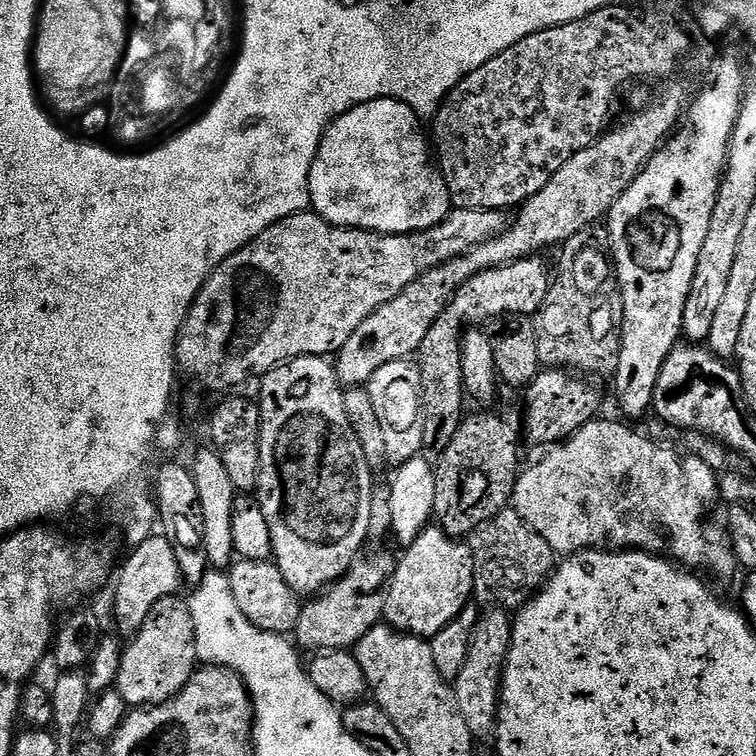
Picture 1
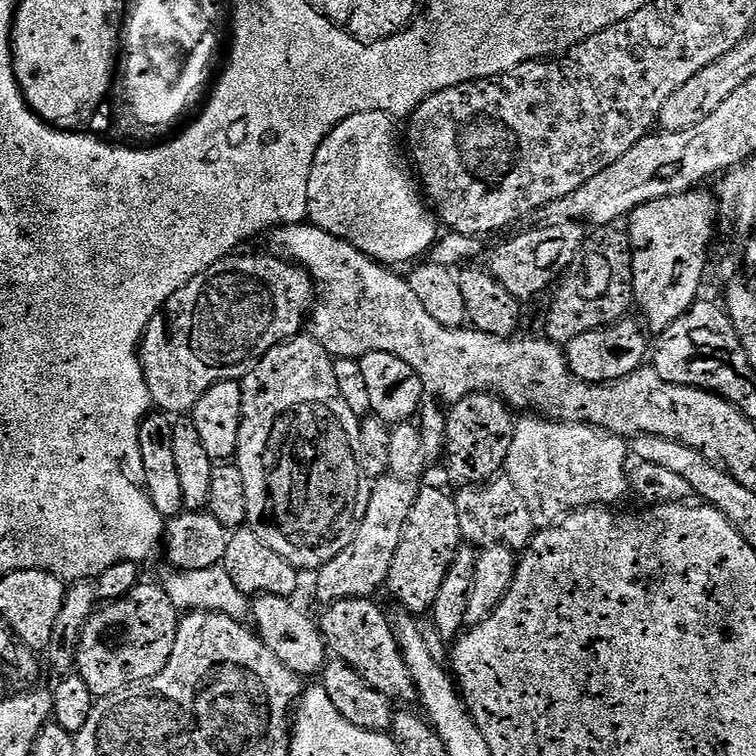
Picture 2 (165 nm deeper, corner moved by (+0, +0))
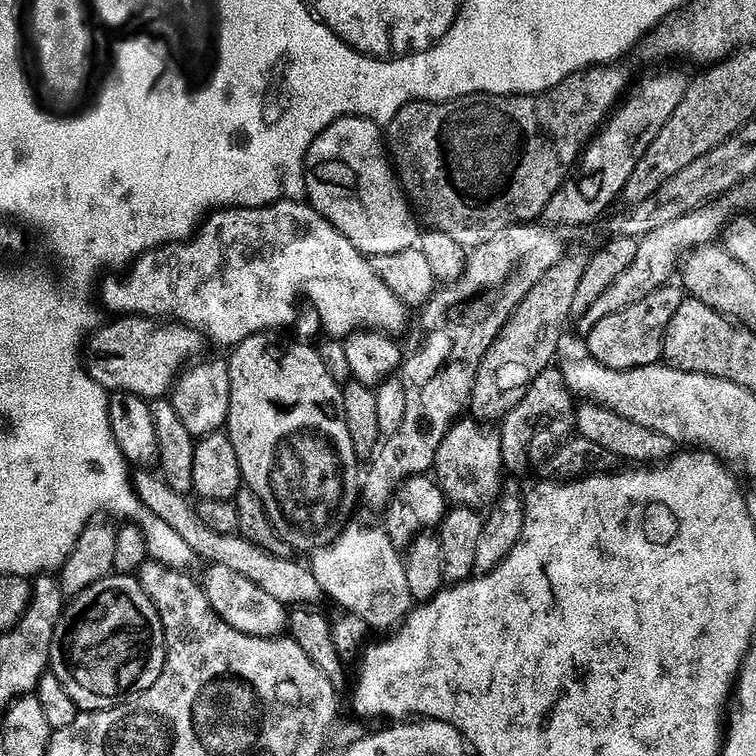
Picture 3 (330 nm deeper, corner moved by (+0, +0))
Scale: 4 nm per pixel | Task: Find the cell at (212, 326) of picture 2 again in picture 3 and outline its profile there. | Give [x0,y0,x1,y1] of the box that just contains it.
[86,316,206,402]

